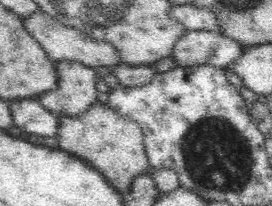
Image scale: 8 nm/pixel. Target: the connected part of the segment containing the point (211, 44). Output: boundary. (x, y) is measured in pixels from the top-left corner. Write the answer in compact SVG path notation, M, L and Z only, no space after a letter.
M185 30L170 57L177 66L212 65L223 69L240 58L244 46L220 33Z

